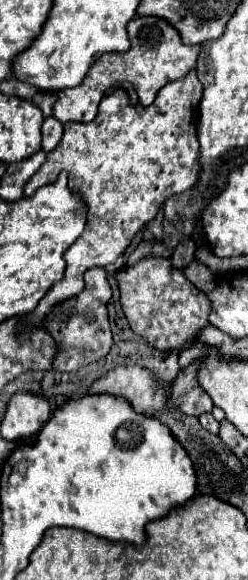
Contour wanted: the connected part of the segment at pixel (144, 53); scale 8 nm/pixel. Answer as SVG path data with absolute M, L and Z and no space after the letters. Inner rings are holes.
M136 16L128 22L126 26L128 38L130 38L130 48L120 54L104 54L100 56L92 68L88 70L88 76L80 86L66 88L58 92L58 100L54 104L54 118L64 122L92 122L100 96L110 88L110 84L120 84L120 82L130 82L138 94L140 106L150 106L158 94L158 90L178 78L184 78L198 60L200 46L186 46L182 44L178 32L162 18L154 16Z

